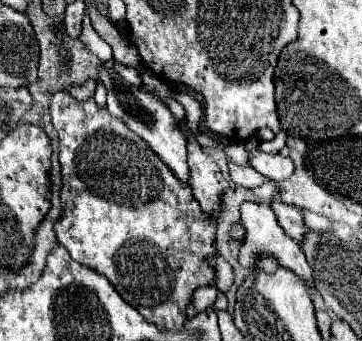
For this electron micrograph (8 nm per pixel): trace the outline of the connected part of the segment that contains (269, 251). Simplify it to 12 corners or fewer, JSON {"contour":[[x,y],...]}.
{"contour":[[241,203],[247,243],[238,261],[252,268],[271,255],[313,289],[305,255],[277,225],[269,205]]}

